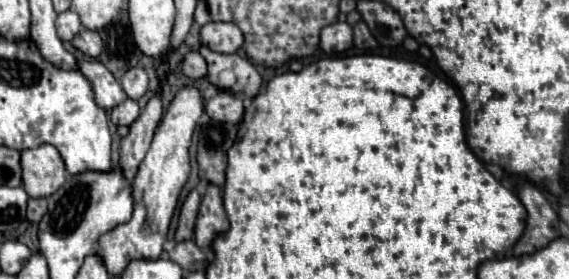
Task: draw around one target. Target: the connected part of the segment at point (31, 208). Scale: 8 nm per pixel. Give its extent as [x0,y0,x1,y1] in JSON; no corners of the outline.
[26,199,46,223]

